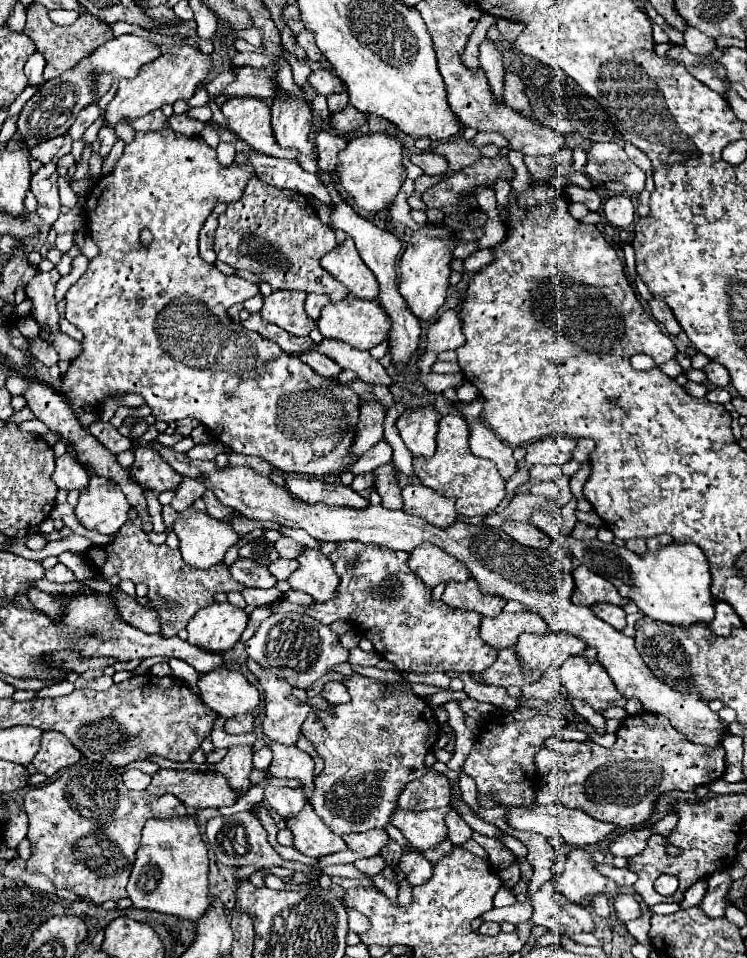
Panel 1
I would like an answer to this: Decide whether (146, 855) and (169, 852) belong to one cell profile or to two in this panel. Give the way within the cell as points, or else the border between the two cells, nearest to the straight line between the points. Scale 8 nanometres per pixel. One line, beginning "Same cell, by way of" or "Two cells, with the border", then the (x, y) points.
Same cell, by way of (155, 851)

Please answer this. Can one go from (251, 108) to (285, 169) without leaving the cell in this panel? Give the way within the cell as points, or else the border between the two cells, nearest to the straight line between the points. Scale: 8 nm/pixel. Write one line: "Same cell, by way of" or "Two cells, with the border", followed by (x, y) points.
Two cells, with the border (241, 140), (244, 140), (258, 153), (280, 159), (297, 159)

